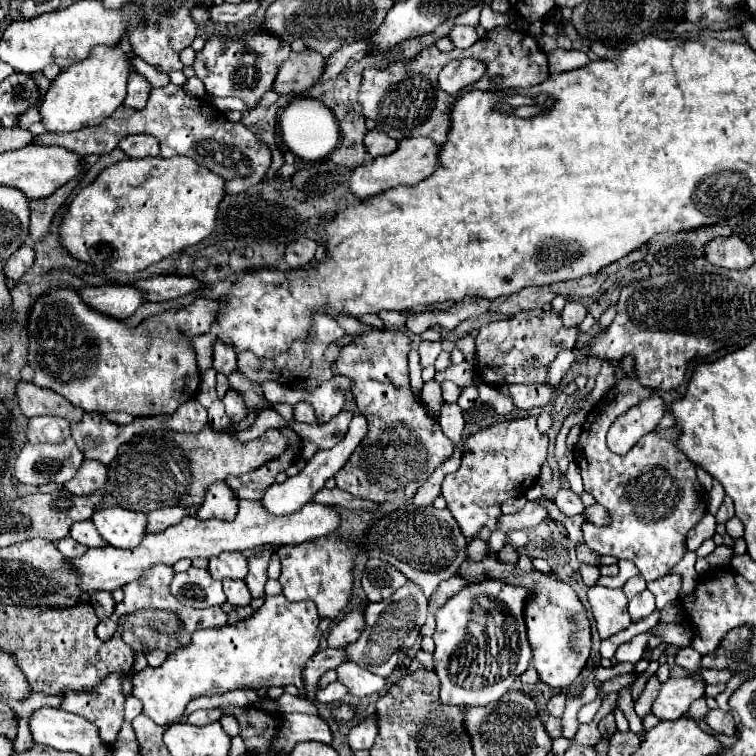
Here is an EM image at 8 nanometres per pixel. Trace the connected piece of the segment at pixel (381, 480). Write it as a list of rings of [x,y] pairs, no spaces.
[[[372,329],[366,335],[356,337],[352,343],[344,345],[336,361],[340,375],[352,381],[352,395],[360,413],[368,419],[368,435],[358,445],[356,453],[348,459],[344,469],[336,473],[336,485],[360,499],[374,503],[406,503],[414,497],[416,489],[432,475],[432,471],[452,455],[452,441],[444,435],[438,423],[428,417],[422,403],[418,403],[410,391],[408,379],[408,351],[410,339],[402,331],[392,329]]]

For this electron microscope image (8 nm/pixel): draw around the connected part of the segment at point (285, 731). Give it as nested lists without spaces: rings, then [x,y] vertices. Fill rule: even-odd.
[[[292,713],[282,715],[280,733],[274,745],[274,751],[292,751],[296,743],[304,741],[320,741],[320,743],[332,743],[330,727],[324,719],[318,715],[306,715],[306,713]]]

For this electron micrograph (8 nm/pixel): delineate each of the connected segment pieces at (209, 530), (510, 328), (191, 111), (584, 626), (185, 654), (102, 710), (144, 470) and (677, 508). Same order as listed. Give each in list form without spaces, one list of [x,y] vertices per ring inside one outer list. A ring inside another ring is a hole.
[[[238,501],[238,515],[234,521],[198,521],[194,517],[186,517],[182,523],[168,527],[160,533],[150,533],[144,537],[144,541],[134,549],[116,549],[112,545],[106,545],[104,549],[88,549],[84,557],[70,559],[70,563],[76,567],[80,577],[80,587],[84,591],[114,591],[118,587],[124,587],[126,583],[144,577],[152,565],[174,565],[176,561],[188,557],[204,557],[212,559],[218,557],[224,551],[244,551],[244,549],[256,549],[264,545],[300,545],[308,539],[324,537],[340,525],[340,513],[332,505],[320,505],[316,501],[310,501],[304,505],[298,513],[290,513],[284,517],[276,517],[268,513],[262,505],[262,501]]]
[[[520,311],[510,319],[484,325],[476,335],[476,375],[490,387],[512,384],[542,384],[548,367],[562,349],[572,349],[578,329],[566,329],[556,311]]]
[[[166,85],[162,89],[152,89],[148,105],[140,111],[120,105],[112,117],[100,125],[84,127],[72,133],[44,133],[34,139],[34,145],[62,145],[80,155],[106,155],[110,153],[124,135],[146,133],[160,141],[162,157],[186,155],[198,165],[208,167],[226,181],[226,193],[236,195],[254,185],[258,185],[270,167],[270,149],[242,123],[232,123],[224,113],[214,109],[202,99],[188,95],[180,85]]]
[[[488,553],[484,561],[466,559],[464,565],[460,565],[458,575],[464,577],[468,583],[480,583],[490,577],[490,579],[502,579],[504,583],[510,585],[528,587],[532,595],[528,597],[528,605],[524,609],[524,621],[538,677],[540,681],[544,681],[554,689],[562,689],[574,683],[574,679],[580,675],[590,655],[590,621],[582,601],[568,583],[564,583],[554,573],[542,573],[536,569],[532,569],[526,575],[516,575],[516,565],[502,563],[498,559],[498,553]],[[496,573],[502,573],[502,577],[498,577]]]
[[[284,595],[266,597],[266,603],[246,621],[236,625],[224,625],[220,629],[202,629],[192,635],[192,643],[170,657],[160,667],[146,667],[132,675],[132,695],[142,701],[142,713],[150,717],[154,723],[162,727],[170,727],[172,723],[182,721],[186,705],[202,695],[224,695],[234,689],[260,689],[260,687],[286,687],[296,685],[299,697],[304,698],[304,677],[300,677],[300,669],[304,669],[308,657],[316,653],[322,633],[318,631],[318,611],[312,601],[290,603]]]
[[[124,673],[108,675],[96,689],[68,691],[62,693],[60,709],[76,713],[100,729],[100,737],[106,743],[114,743],[116,735],[124,723],[124,693],[122,681]]]
[[[210,423],[196,435],[178,433],[170,429],[138,433],[128,443],[120,445],[118,455],[110,461],[106,489],[112,497],[116,497],[120,507],[130,511],[140,511],[140,513],[150,513],[154,509],[172,507],[172,505],[178,507],[202,505],[206,491],[214,481],[226,481],[228,475],[244,475],[252,469],[258,469],[264,463],[282,455],[286,449],[288,449],[288,437],[284,437],[278,429],[268,429],[264,435],[252,441],[240,441],[234,431],[214,431]]]
[[[624,357],[620,361],[620,369],[624,375],[588,415],[574,447],[584,489],[592,493],[596,503],[604,505],[612,515],[612,523],[608,527],[584,525],[582,533],[590,549],[600,555],[630,559],[646,581],[656,581],[684,557],[686,535],[704,517],[708,493],[696,479],[696,467],[672,445],[672,439],[676,437],[674,427],[660,433],[648,433],[624,457],[606,447],[606,433],[618,413],[624,413],[620,411],[622,401],[630,399],[630,385],[640,385],[634,377],[632,357]]]

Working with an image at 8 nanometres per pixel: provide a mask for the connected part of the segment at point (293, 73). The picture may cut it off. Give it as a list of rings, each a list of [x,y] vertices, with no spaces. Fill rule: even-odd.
[[[308,49],[308,53],[292,53],[288,61],[280,67],[272,91],[278,95],[284,93],[302,93],[310,89],[320,73],[324,71],[326,61],[318,51]]]

